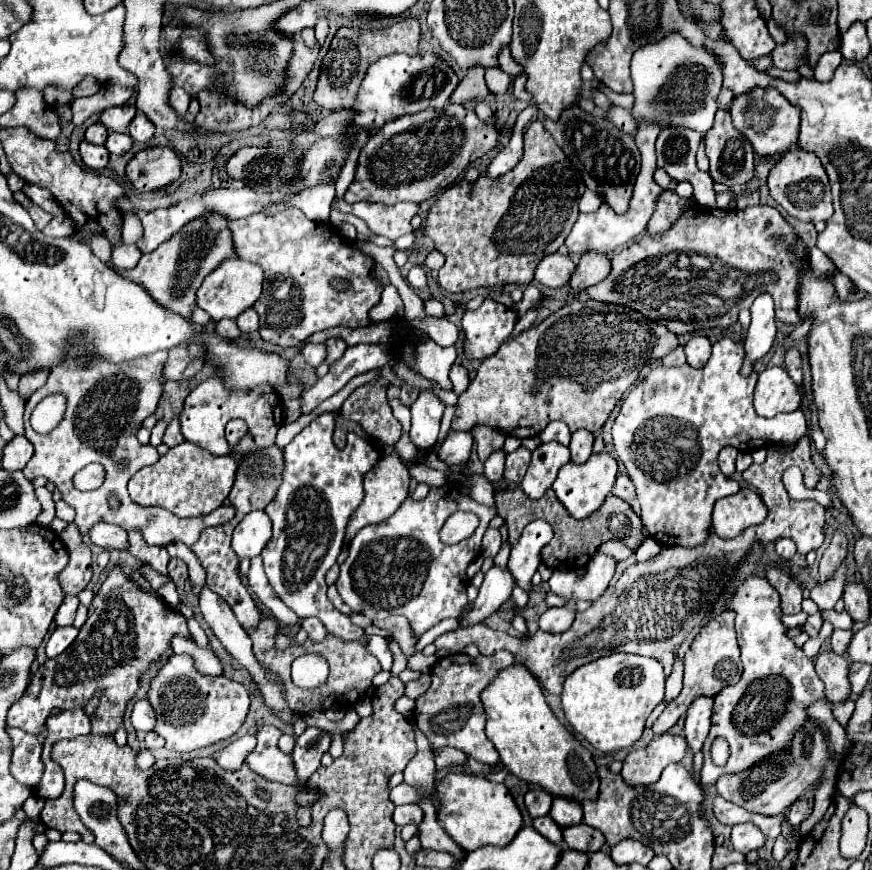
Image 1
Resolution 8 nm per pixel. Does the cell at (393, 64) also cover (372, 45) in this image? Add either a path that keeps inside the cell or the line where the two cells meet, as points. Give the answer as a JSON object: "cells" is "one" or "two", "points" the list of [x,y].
{"cells":"two","points":[[352,108],[356,102],[356,97],[365,74],[372,63],[379,61],[382,57],[396,53],[405,53],[411,56],[421,54]]}

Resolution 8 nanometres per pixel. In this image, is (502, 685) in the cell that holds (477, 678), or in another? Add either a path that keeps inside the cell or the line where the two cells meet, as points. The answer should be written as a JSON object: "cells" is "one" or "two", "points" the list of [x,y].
{"cells":"two","points":[[499,763],[499,753],[485,732],[487,721],[484,706],[481,704],[481,694],[496,679],[497,674],[501,670],[507,669],[513,664]]}

